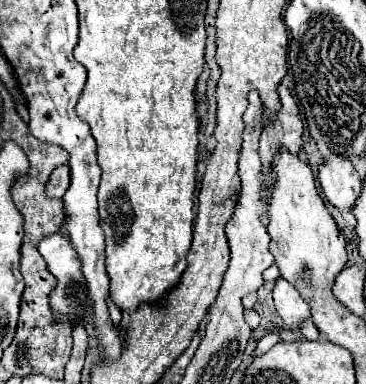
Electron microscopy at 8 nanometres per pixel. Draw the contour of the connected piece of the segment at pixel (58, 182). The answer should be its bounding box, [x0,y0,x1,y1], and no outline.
[45,165,69,199]

